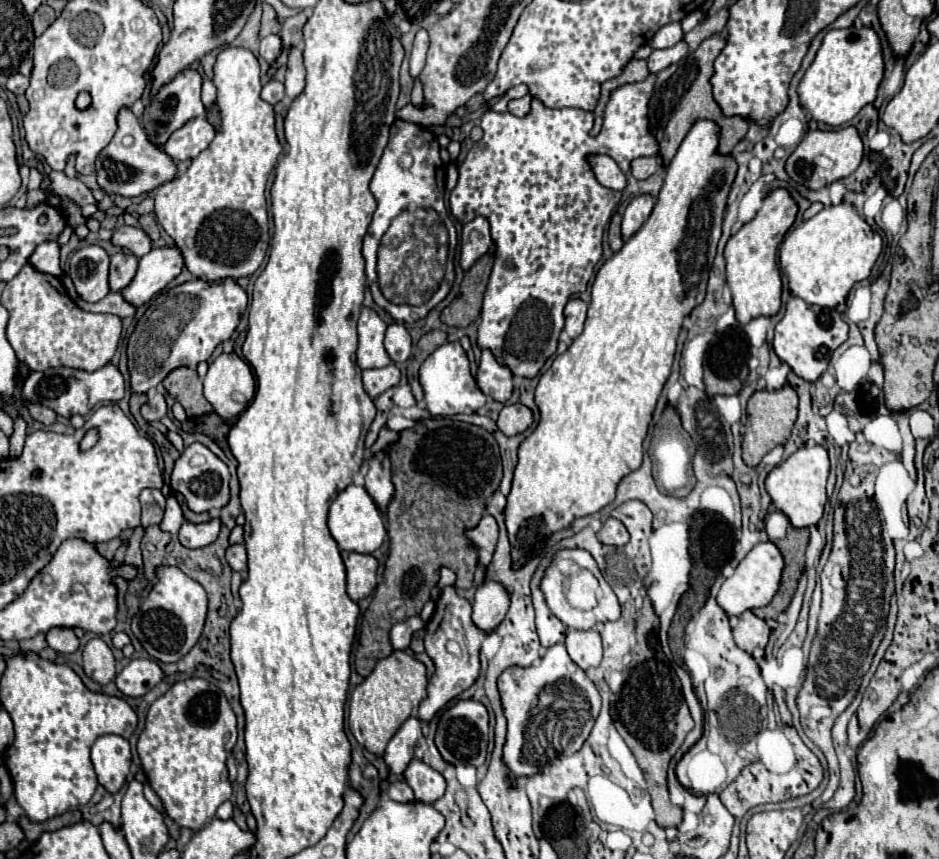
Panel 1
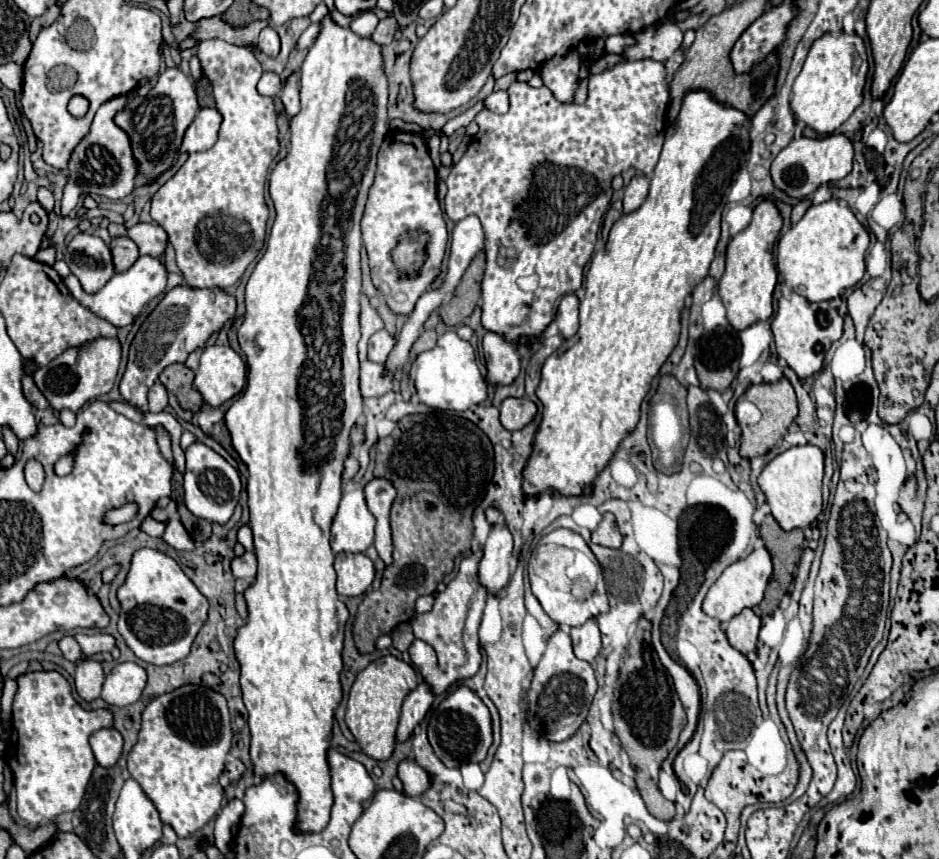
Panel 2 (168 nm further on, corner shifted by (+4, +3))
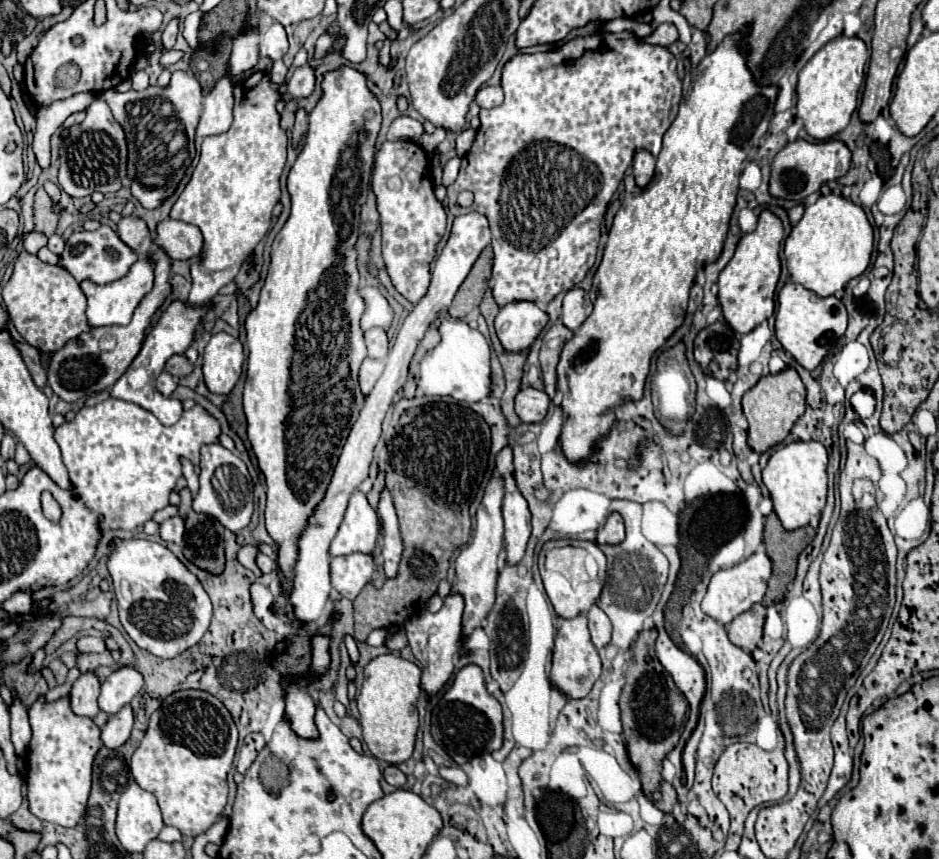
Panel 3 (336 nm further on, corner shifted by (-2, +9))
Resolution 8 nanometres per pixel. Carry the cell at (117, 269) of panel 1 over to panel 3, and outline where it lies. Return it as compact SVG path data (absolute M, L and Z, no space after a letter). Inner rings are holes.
M122 217L118 223L118 235L138 255L148 255L154 245L150 237L150 229L146 221L140 217Z

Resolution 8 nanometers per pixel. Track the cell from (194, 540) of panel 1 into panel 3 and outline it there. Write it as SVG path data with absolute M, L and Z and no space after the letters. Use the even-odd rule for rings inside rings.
M178 515L162 521L160 523L160 537L162 537L162 541L172 541L172 543L180 545L184 541L184 521Z

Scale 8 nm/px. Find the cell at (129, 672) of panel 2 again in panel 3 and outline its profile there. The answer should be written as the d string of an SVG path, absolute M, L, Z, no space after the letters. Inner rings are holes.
M122 667L114 671L102 685L100 685L100 697L98 707L106 715L118 713L124 705L132 701L132 697L144 687L142 675L132 667Z

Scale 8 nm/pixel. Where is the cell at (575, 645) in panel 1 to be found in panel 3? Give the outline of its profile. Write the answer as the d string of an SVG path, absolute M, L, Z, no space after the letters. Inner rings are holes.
M592 607L588 613L588 625L590 625L590 635L592 635L592 643L600 649L606 647L610 643L610 635L612 635L612 625L608 615L600 609L600 607Z

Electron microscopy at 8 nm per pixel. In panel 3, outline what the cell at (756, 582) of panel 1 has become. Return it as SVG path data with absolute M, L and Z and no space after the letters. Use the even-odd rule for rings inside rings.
M758 551L754 553L752 557L748 557L746 561L738 563L736 567L730 567L730 569L720 569L712 575L710 579L710 585L708 585L708 591L702 599L702 611L720 621L722 625L730 623L734 617L738 617L740 613L748 611L754 603L760 603L764 593L766 593L766 583L770 579L770 559L764 551Z

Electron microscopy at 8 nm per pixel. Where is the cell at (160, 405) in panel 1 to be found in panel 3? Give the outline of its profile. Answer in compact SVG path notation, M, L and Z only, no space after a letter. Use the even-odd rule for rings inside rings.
M162 371L162 373L158 375L158 379L156 379L156 389L158 389L162 395L170 397L170 395L172 395L172 391L176 389L176 381L174 381L174 377L172 377L170 373Z

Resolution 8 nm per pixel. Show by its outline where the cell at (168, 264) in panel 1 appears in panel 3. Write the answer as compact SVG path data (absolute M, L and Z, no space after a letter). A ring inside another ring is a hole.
M138 259L126 277L106 283L106 285L96 285L92 281L82 281L80 287L84 291L84 295L88 297L88 309L86 309L86 317L88 317L88 325L90 327L106 327L106 325L128 325L132 319L132 313L136 309L136 305L142 301L142 297L146 293L150 293L154 285L154 271L152 271L152 263L150 259Z

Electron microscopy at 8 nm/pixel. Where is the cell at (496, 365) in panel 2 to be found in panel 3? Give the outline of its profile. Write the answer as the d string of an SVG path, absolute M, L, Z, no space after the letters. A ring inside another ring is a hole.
M512 301L496 317L496 331L508 351L528 349L548 323L548 313L534 301Z

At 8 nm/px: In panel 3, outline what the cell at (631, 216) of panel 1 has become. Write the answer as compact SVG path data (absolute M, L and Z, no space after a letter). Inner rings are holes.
M638 149L634 153L634 163L632 163L632 173L636 179L638 187L646 187L650 183L650 179L654 177L654 167L656 167L656 159L650 151L646 149Z

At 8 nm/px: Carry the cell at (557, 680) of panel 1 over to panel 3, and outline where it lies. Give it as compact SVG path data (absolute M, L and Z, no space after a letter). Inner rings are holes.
M586 615L566 619L556 633L554 659L552 659L552 671L550 671L552 683L558 685L568 697L580 699L580 697L586 697L590 693L590 689L592 689L594 681L600 677L600 673L602 673L602 665L600 665L598 651L596 651L594 643L590 641Z

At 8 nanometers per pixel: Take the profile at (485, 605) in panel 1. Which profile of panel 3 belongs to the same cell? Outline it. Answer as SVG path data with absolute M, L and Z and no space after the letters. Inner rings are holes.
M516 489L504 495L502 503L504 513L504 541L506 541L506 561L516 565L526 551L526 543L530 539L530 509L528 501Z

